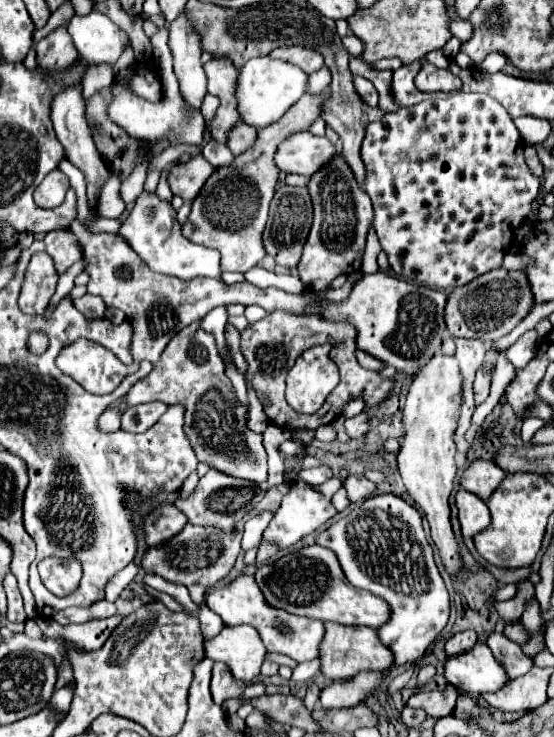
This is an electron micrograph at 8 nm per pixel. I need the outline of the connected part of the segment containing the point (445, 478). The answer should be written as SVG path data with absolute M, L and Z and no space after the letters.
M437 353L425 369L417 377L413 377L413 383L407 393L405 409L403 409L403 427L405 427L405 437L401 443L401 449L397 453L397 463L399 463L399 473L403 477L403 483L409 491L409 495L423 507L425 519L429 521L431 527L431 537L441 553L443 565L447 573L457 573L461 569L459 561L459 545L455 541L451 521L449 521L449 495L453 489L453 479L457 473L455 465L455 429L461 413L461 371L459 363L455 357Z

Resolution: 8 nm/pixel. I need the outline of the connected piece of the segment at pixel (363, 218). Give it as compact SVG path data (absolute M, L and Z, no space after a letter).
M341 153L309 177L307 189L313 201L313 225L297 269L307 289L323 289L337 275L349 275L361 269L365 239L373 221L373 205Z

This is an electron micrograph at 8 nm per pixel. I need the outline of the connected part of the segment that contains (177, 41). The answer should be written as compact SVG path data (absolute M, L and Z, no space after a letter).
M181 13L169 25L169 49L173 55L173 69L179 79L179 91L189 109L201 111L207 95L207 77L201 65L201 43L197 31Z

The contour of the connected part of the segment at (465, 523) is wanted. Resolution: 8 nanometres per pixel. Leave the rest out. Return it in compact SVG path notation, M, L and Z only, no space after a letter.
M459 489L455 495L455 505L459 511L459 523L461 523L461 533L465 541L481 533L483 529L487 529L491 517L489 517L489 509L483 503L483 499L479 499L477 495L465 489Z

